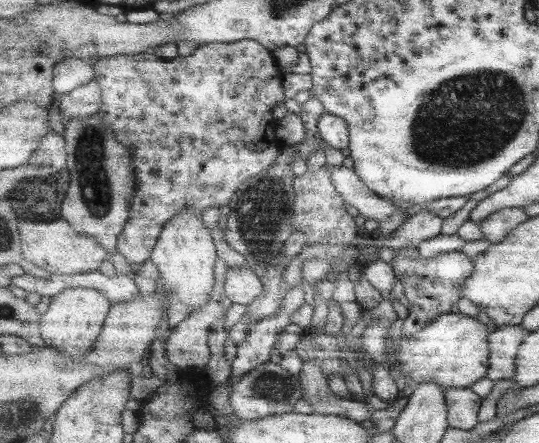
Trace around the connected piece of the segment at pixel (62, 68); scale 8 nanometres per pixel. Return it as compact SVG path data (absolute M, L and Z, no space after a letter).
M62 60L56 64L55 70L55 90L57 97L66 95L80 86L95 81L96 65L87 60Z

